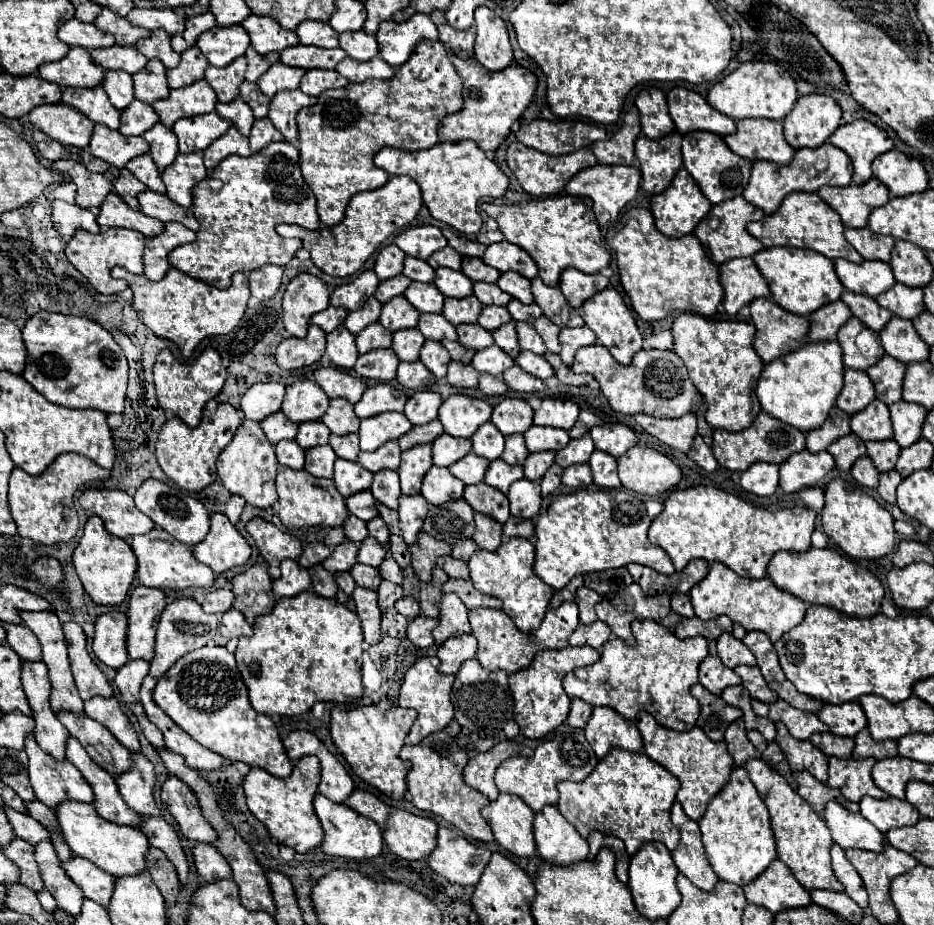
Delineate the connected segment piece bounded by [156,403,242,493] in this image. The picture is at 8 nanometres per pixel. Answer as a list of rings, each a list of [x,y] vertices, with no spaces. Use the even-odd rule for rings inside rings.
[[[220,403],[216,411],[204,409],[204,417],[198,427],[188,427],[178,417],[166,421],[162,427],[158,441],[156,441],[156,461],[162,467],[162,471],[172,479],[180,489],[186,491],[202,491],[210,483],[216,481],[216,459],[222,453],[222,449],[232,441],[238,425],[242,423],[240,411],[234,409],[228,403]]]

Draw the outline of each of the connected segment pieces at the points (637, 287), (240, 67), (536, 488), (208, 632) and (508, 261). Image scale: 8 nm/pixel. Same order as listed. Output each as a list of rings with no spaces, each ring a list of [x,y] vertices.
[[[628,209],[624,215],[628,215],[626,225],[618,233],[608,235],[606,241],[608,241],[608,247],[616,253],[620,283],[622,283],[626,295],[630,297],[632,309],[640,315],[640,319],[660,321],[668,313],[698,313],[702,317],[714,315],[718,305],[722,303],[724,291],[718,281],[718,277],[720,277],[718,265],[710,261],[710,257],[706,255],[700,241],[694,235],[686,235],[686,237],[678,237],[678,239],[662,235],[656,229],[652,213],[648,209]]]
[[[238,57],[226,67],[208,67],[204,79],[216,91],[218,101],[226,103],[238,97],[240,83],[244,81],[244,71],[246,71],[246,57]]]
[[[520,479],[514,485],[510,485],[508,499],[510,499],[510,513],[514,517],[534,519],[540,513],[540,507],[542,507],[540,483]]]
[[[176,599],[160,615],[158,629],[156,629],[156,649],[154,649],[154,659],[150,661],[150,675],[160,679],[182,655],[204,647],[218,629],[218,617],[208,615],[202,611],[202,607],[194,599]]]
[[[508,241],[488,245],[482,261],[502,273],[518,271],[520,275],[524,275],[528,279],[534,279],[538,275],[538,267],[534,265],[534,259],[524,249],[508,243]]]

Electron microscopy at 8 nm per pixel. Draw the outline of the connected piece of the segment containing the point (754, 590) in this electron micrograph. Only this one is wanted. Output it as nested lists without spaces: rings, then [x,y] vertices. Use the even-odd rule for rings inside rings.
[[[712,563],[708,575],[694,585],[690,591],[690,601],[696,617],[700,619],[716,619],[718,615],[728,615],[734,623],[740,623],[746,631],[762,631],[770,637],[770,641],[778,641],[786,631],[802,623],[806,613],[806,603],[798,601],[792,593],[788,595],[784,589],[778,589],[770,577],[762,579],[746,579],[736,575],[722,563]]]

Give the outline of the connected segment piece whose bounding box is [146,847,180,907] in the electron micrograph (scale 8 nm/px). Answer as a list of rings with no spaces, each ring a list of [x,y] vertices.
[[[154,847],[148,849],[146,863],[148,863],[148,873],[152,875],[160,893],[164,895],[166,905],[172,907],[176,903],[176,897],[180,891],[180,881],[178,881],[174,865],[166,859],[166,855],[160,849],[154,849]]]

